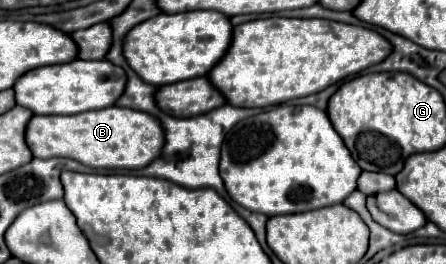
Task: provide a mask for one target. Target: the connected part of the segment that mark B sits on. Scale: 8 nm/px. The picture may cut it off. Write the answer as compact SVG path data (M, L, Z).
M109 106L73 116L33 116L25 128L25 142L35 158L73 158L91 168L135 170L147 166L163 146L161 126L151 114Z

